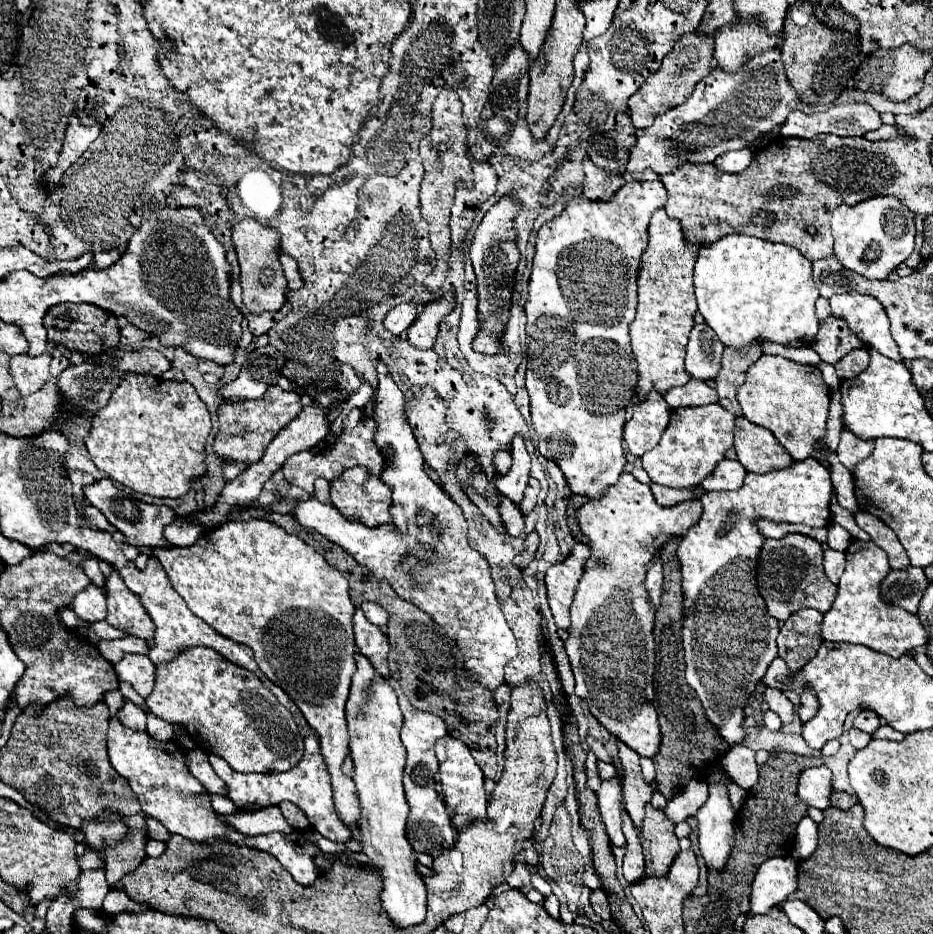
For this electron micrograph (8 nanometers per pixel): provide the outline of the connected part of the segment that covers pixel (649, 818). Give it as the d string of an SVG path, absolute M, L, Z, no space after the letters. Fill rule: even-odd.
M646 804L646 818L640 830L646 858L646 874L666 874L668 866L680 852L674 826L676 824L668 820L662 810L656 810L652 804Z

